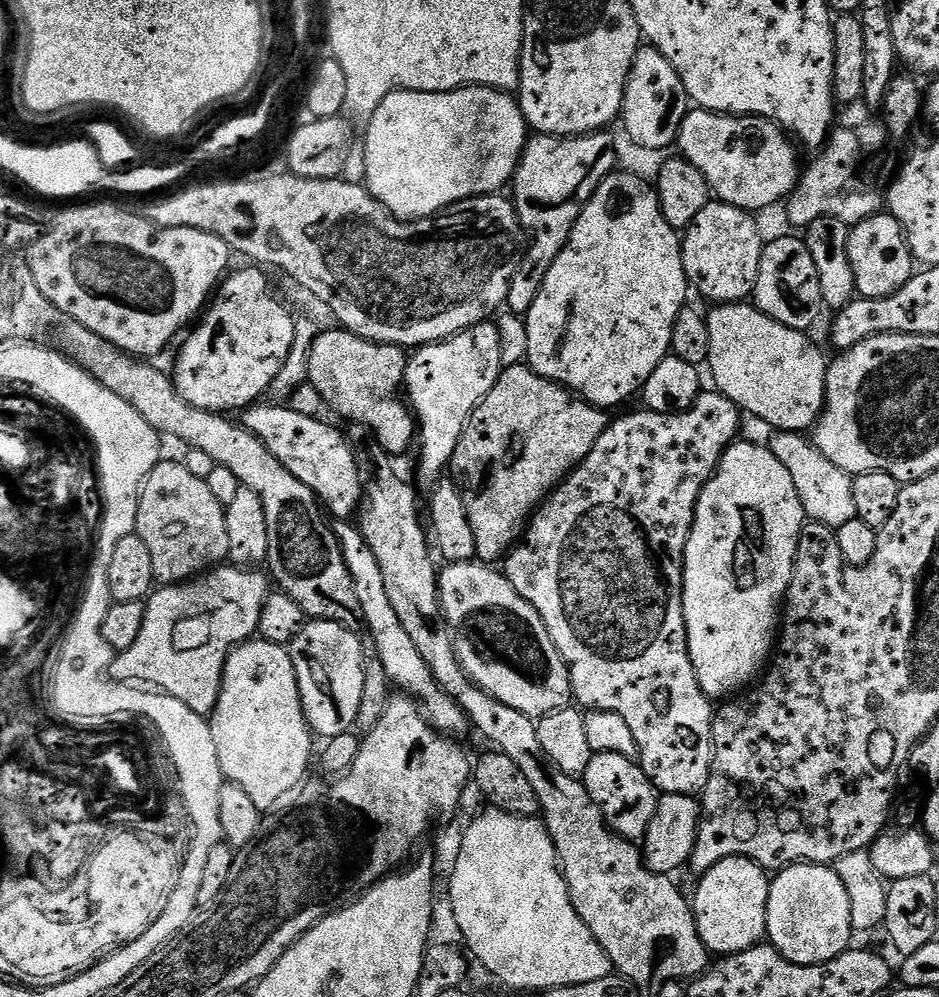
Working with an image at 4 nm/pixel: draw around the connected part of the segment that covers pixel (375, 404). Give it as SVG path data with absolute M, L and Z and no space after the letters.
M333 326L328 332L322 333L313 342L309 350L309 366L307 383L337 412L356 424L365 424L373 432L375 443L380 444L388 455L398 458L408 447L413 447L414 439L418 434L418 424L410 411L409 405L403 399L396 397L396 391L401 391L408 356L405 349L396 344L375 344L373 340L363 340L355 336L346 328Z

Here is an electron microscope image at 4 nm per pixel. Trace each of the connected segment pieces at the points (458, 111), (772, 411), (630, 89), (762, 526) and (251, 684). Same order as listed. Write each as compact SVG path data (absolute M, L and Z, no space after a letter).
M469 86L466 88L456 88L453 92L425 92L423 90L401 90L399 92L391 92L386 98L382 98L382 102L378 106L378 110L374 110L371 120L367 121L366 128L368 128L368 133L365 134L364 140L365 144L362 145L362 151L364 157L366 158L366 174L364 175L366 181L366 187L369 192L372 193L372 196L383 208L389 208L397 218L400 220L427 220L436 215L438 212L443 212L445 208L448 208L452 204L456 204L460 200L468 200L471 196L491 196L493 194L499 193L500 188L509 183L512 177L516 175L516 168L520 165L520 156L524 153L524 147L528 145L530 139L530 129L528 123L524 120L524 115L520 109L519 103L515 99L512 100L507 91L498 89L498 88L481 88L479 86Z
M741 302L738 304L718 304L707 313L708 325L710 326L710 354L708 355L707 367L712 368L712 380L715 391L721 392L726 398L730 398L730 402L734 402L739 406L741 413L757 416L764 424L769 424L769 429L779 430L782 432L799 432L807 433L809 429L815 425L820 418L820 413L824 410L824 395L826 394L826 374L828 373L829 361L824 360L824 356L820 353L820 348L803 332L782 326L782 322L774 322L774 318L770 318L766 314L762 314L751 303Z
M641 46L636 52L632 69L624 91L622 124L624 132L640 148L648 152L660 152L677 143L682 122L690 111L690 101L678 70L670 66L668 59L657 48Z
M743 442L732 444L725 450L716 473L698 498L696 517L684 551L684 617L688 631L688 656L692 659L700 688L709 698L731 697L747 689L765 671L774 652L778 617L788 595L798 538L805 523L798 490L794 490L794 482L786 466L774 458L771 450L763 443Z
M253 638L232 650L224 667L218 702L210 723L214 734L214 750L218 750L218 762L225 781L246 790L254 806L261 810L275 809L288 791L291 793L301 787L305 779L303 776L308 772L308 763L314 760L314 733L304 716L292 654L285 645Z

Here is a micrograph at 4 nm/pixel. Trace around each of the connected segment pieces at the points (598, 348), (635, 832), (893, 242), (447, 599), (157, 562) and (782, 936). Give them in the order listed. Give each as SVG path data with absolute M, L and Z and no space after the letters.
M613 171L598 186L598 190L592 195L592 200L582 210L562 254L550 266L550 274L546 274L546 282L542 282L542 291L538 298L534 298L534 306L530 306L526 323L528 328L528 355L526 363L533 368L542 378L553 380L555 384L560 384L569 392L574 392L578 396L584 397L588 403L596 408L613 410L619 404L624 404L632 395L639 393L643 389L646 378L658 370L658 362L662 362L670 354L672 347L672 331L674 330L674 318L686 307L684 300L690 293L688 276L684 272L684 249L682 247L682 236L677 229L666 222L666 218L660 209L660 199L655 187L648 184L640 176L635 176L632 172Z
M597 752L590 758L590 766L586 766L582 779L590 798L602 810L605 824L625 840L643 841L650 822L656 817L658 793L639 763L630 756Z
M879 214L868 217L865 221L850 228L850 242L848 243L848 253L850 254L850 266L854 266L854 282L856 291L860 296L866 298L886 298L894 294L914 275L914 257L908 240L904 236L904 228L890 214Z
M475 560L448 564L438 572L440 611L444 614L448 631L452 634L452 644L466 674L479 688L486 690L486 694L498 698L498 702L506 702L506 706L533 718L569 707L574 700L570 674L562 654L558 654L558 646L554 646L550 638L550 630L546 630L534 606L530 606L530 602L526 602L526 598L514 590L507 575L496 570Z
M161 462L140 490L135 535L150 546L154 578L161 585L183 584L228 560L230 534L226 534L225 505L214 498L207 480L194 478L182 462Z
M790 864L771 877L768 885L767 939L790 962L821 964L838 958L853 943L850 897L835 867L826 864Z

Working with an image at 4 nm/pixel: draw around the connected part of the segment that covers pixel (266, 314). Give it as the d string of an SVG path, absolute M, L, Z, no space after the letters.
M256 266L248 267L252 268L240 268L236 273L233 271L225 275L211 297L202 319L191 329L192 337L181 346L180 353L176 356L174 383L178 394L198 410L232 414L235 408L243 410L257 403L263 397L260 395L271 389L294 346L295 318L292 308L276 297L276 292L268 281L267 271Z

